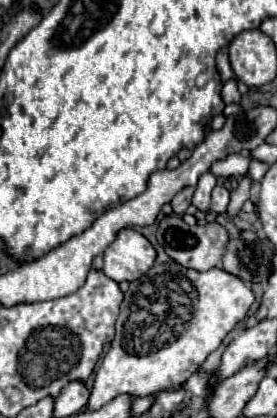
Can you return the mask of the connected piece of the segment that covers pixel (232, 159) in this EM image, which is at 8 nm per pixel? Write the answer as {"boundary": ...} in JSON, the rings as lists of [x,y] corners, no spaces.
{"boundary":[[[230,155],[224,161],[218,161],[212,165],[212,173],[218,177],[234,177],[234,175],[246,175],[248,171],[248,159],[242,155]]]}

